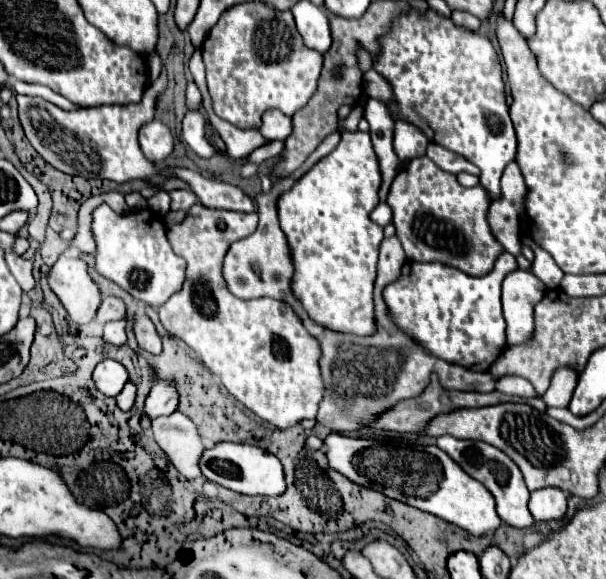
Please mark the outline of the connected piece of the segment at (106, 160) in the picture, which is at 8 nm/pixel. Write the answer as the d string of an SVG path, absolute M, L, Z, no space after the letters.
M162 69L160 79L144 91L140 103L132 105L102 105L92 109L64 111L40 97L16 95L18 117L24 133L36 153L68 175L80 175L86 179L110 179L116 183L126 183L132 179L146 179L158 173L156 165L146 161L136 141L136 131L154 119L154 101L166 87L166 69Z

